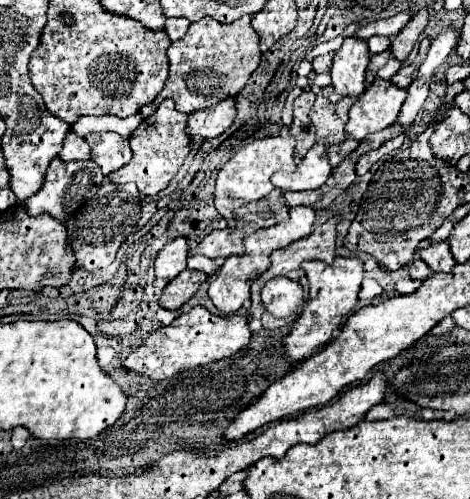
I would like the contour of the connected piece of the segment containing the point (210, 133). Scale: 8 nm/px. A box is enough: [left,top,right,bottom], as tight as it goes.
[187,99,237,139]

